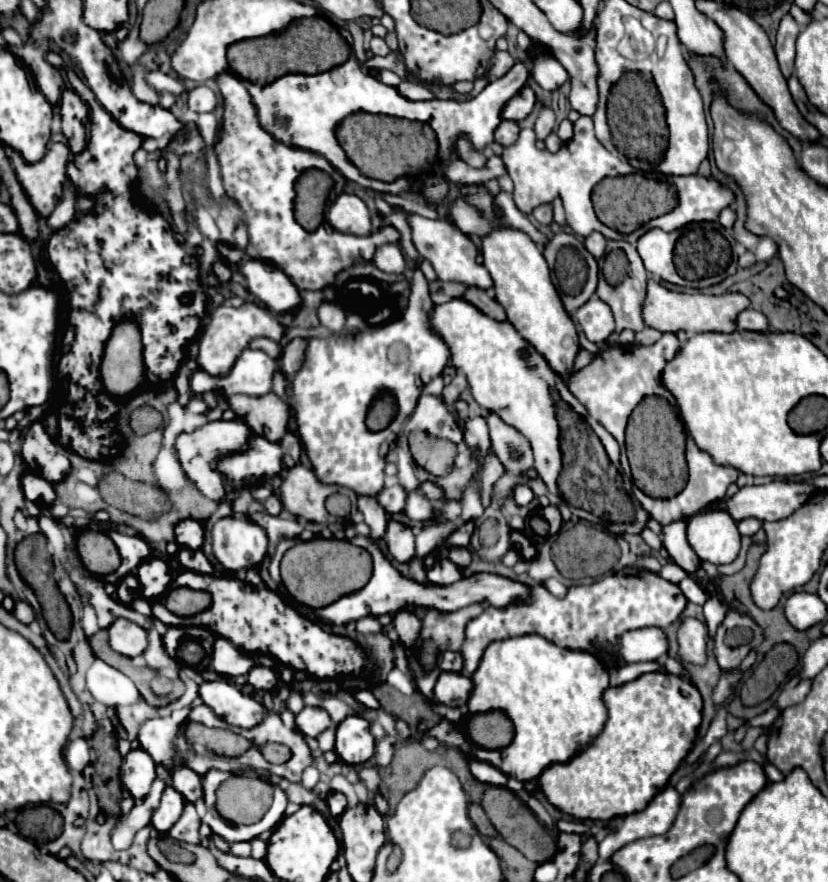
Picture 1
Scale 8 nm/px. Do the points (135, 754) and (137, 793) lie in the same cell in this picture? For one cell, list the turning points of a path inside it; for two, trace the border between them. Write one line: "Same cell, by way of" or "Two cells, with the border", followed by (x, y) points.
Same cell, by way of (140, 774)

